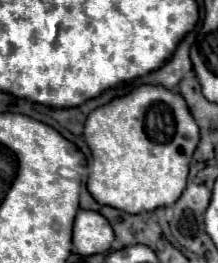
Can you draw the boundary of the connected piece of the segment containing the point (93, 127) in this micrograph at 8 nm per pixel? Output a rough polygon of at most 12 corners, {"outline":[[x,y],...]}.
{"outline":[[144,84],[90,112],[88,192],[128,214],[174,204],[200,134]]}

